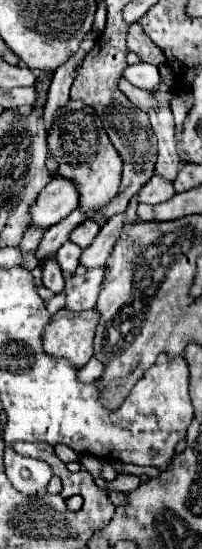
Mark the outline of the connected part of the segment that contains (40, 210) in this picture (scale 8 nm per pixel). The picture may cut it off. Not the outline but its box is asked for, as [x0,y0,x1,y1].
[30,178,78,230]

